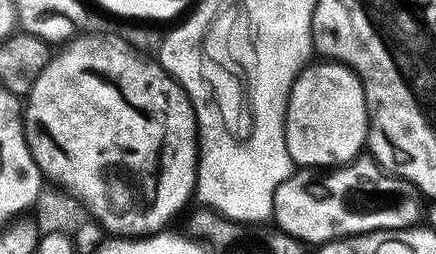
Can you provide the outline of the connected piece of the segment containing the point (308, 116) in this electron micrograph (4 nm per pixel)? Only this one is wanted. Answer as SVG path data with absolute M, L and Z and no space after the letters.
M338 63L308 64L299 72L287 100L285 147L299 167L347 165L367 144L365 91L353 70Z

